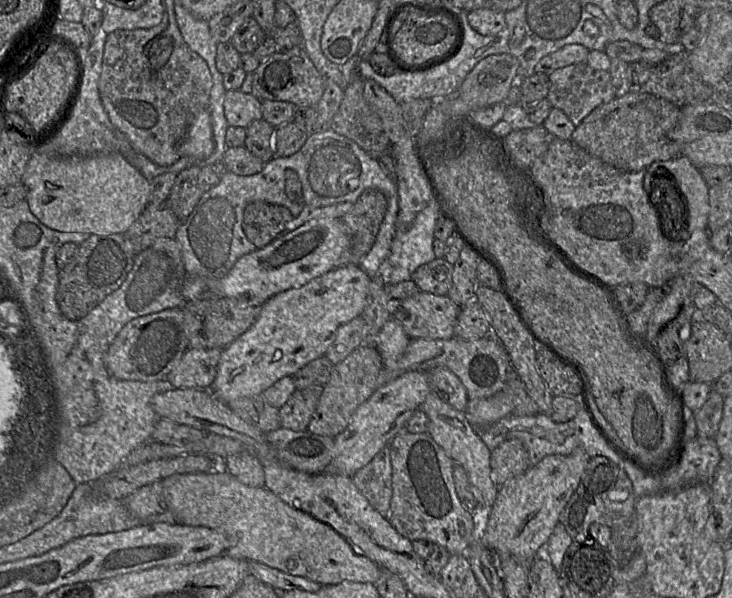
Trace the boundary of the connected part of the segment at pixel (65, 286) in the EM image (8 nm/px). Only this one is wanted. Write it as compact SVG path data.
M126 234L91 235L79 245L70 263L59 271L56 300L70 320L79 320L115 291L131 270L136 250Z

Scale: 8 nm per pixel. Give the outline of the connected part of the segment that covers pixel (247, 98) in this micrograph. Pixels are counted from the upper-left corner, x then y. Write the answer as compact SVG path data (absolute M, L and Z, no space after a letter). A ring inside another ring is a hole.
M240 90L226 91L224 98L224 114L229 126L246 128L255 120L262 119L261 99L253 94L246 94Z

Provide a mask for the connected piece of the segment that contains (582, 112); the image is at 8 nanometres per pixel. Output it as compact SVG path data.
M587 63L571 64L553 71L548 76L550 87L546 99L554 108L562 110L576 127L596 107L616 97L609 71L594 69Z

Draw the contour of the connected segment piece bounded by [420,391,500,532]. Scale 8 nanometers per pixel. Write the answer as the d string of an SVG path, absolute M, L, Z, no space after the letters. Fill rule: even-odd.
M431 391L427 395L425 401L420 406L420 409L422 409L422 411L425 412L425 414L429 419L428 434L444 450L446 455L454 461L455 464L458 464L463 467L463 469L467 473L470 484L478 491L478 505L474 509L473 513L477 518L477 522L479 522L481 532L483 532L485 530L485 526L487 525L491 508L495 502L498 488L500 487L495 485L492 479L491 467L490 467L491 450L481 440L477 428L475 428L468 421L466 412L456 410L446 402L441 400L434 391ZM482 501L490 501L491 508L480 509Z

